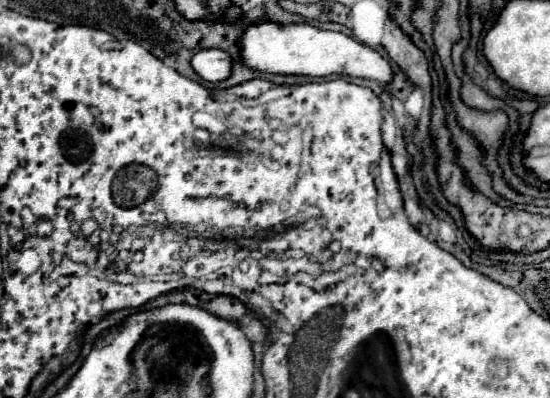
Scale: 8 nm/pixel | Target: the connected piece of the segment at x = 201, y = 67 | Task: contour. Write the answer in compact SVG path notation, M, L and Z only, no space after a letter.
M209 48L209 50L199 50L191 58L193 70L207 82L221 82L231 74L231 58L227 52Z

